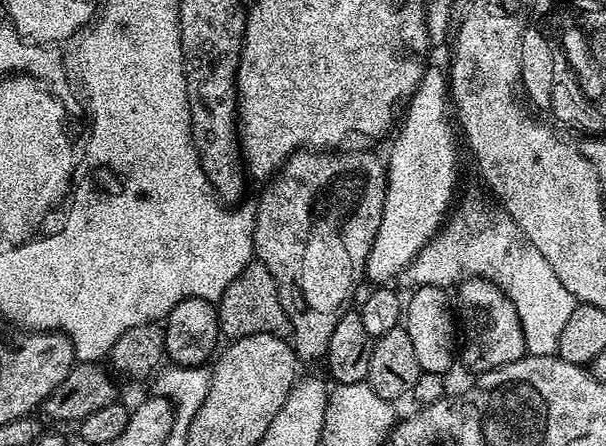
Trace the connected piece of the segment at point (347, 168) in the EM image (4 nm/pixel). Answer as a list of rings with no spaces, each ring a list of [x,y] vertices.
[[[315,148],[296,150],[278,174],[264,185],[267,187],[255,206],[254,257],[269,268],[279,286],[281,304],[293,327],[293,349],[300,363],[322,359],[326,355],[327,341],[333,336],[335,327],[332,315],[362,280],[367,270],[367,257],[373,251],[381,224],[387,191],[384,159],[367,150],[351,149],[339,148],[334,152],[320,152]]]

